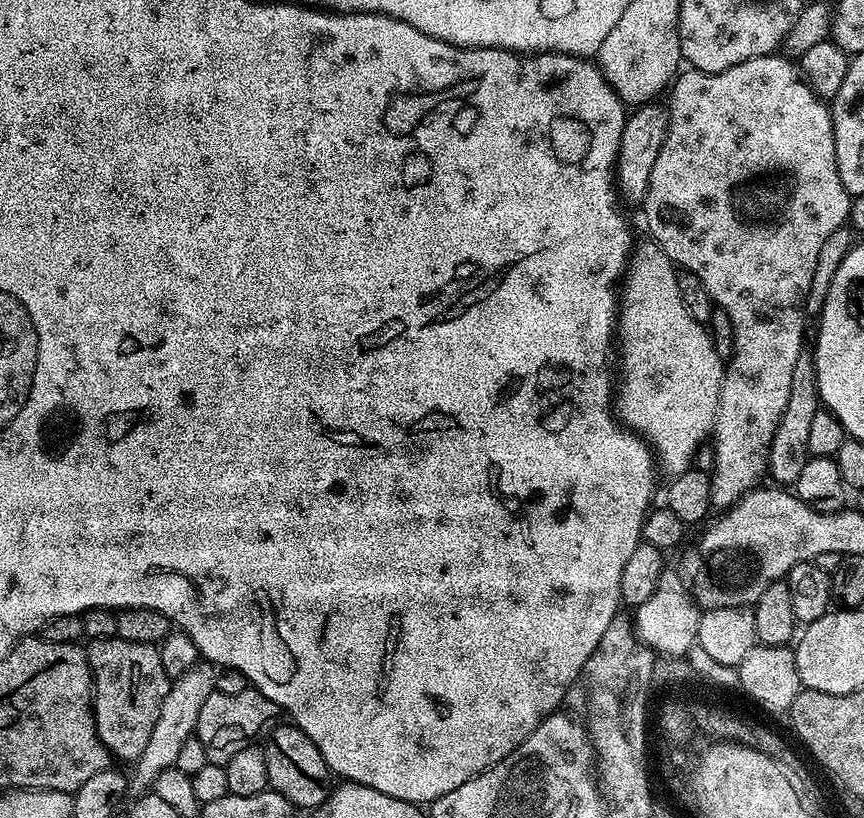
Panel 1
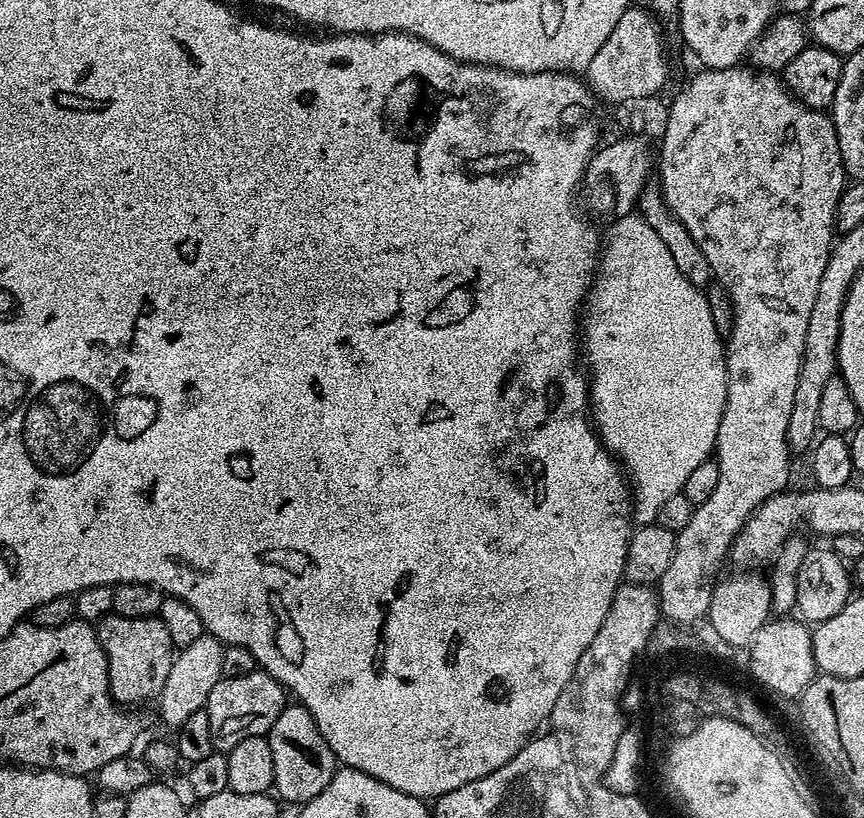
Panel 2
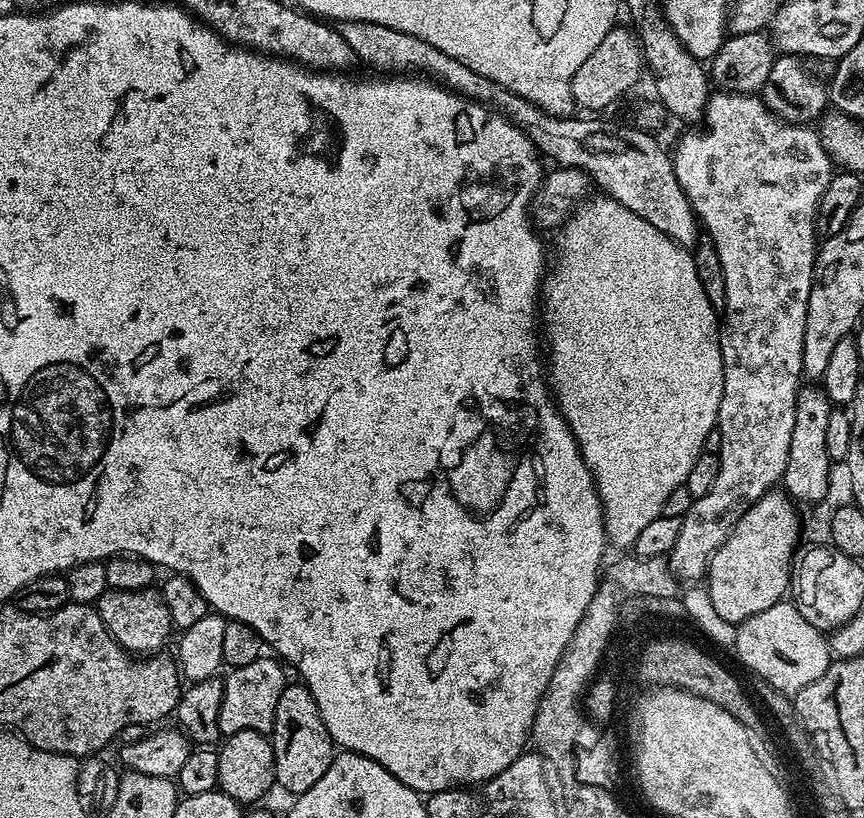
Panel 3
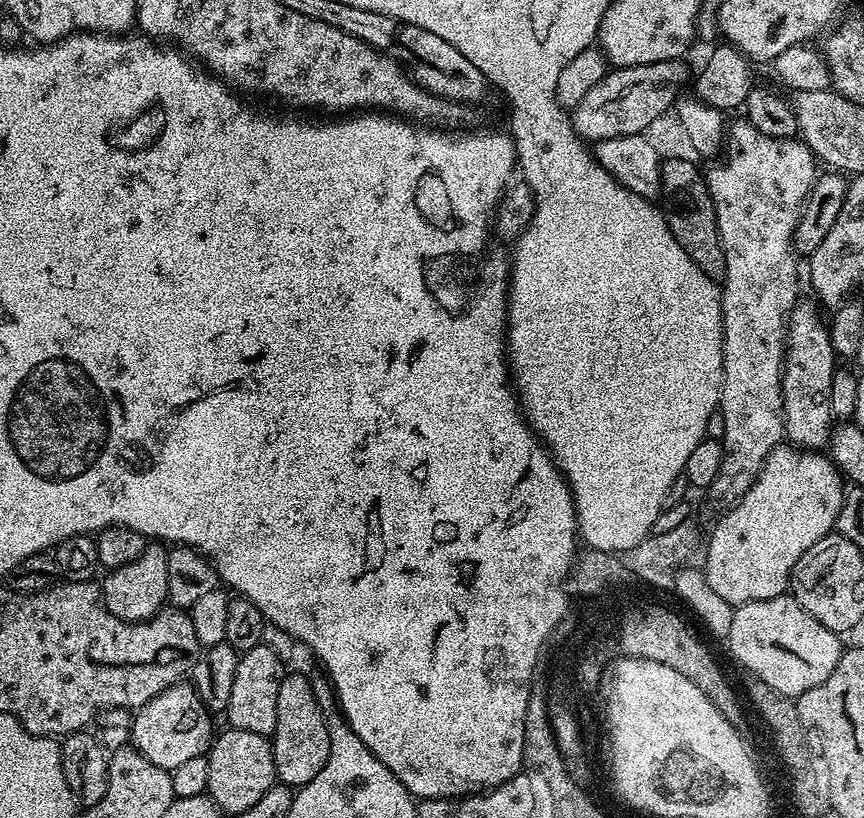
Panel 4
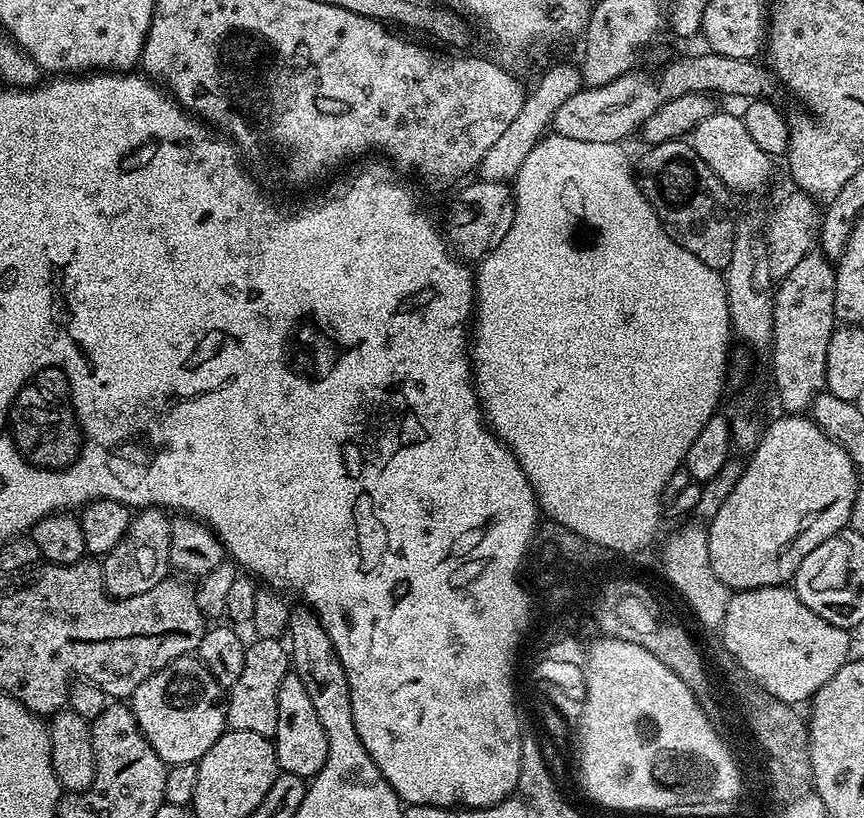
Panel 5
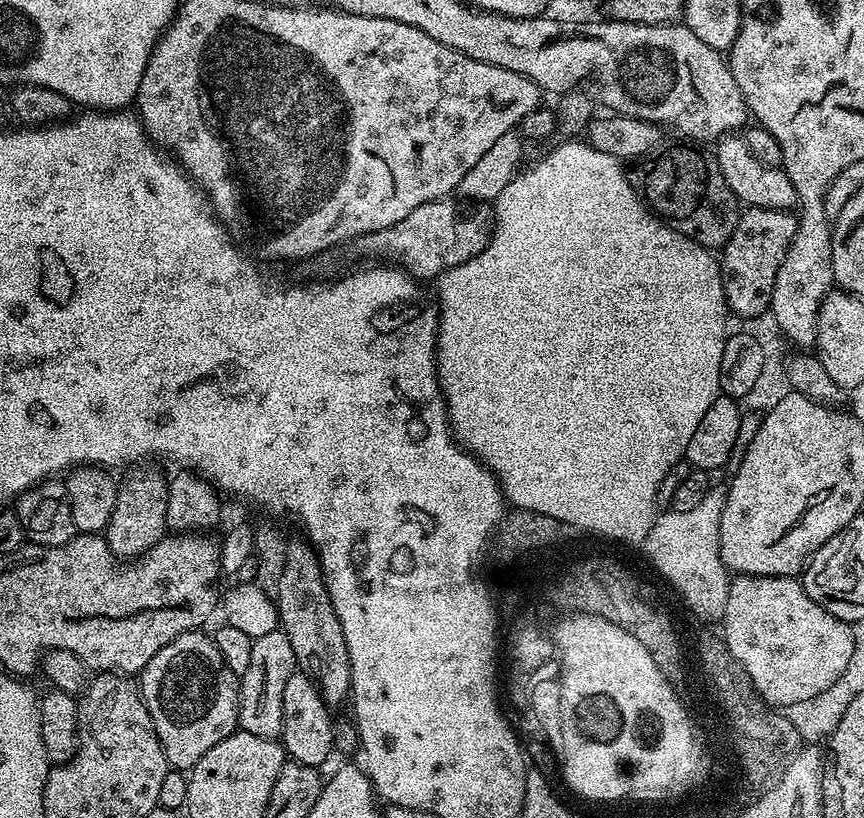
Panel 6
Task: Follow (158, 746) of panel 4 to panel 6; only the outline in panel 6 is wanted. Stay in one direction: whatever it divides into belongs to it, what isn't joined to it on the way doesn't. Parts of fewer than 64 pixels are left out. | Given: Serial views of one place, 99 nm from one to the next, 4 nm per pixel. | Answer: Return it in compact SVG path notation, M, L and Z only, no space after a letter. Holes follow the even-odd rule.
M197 630L174 638L139 673L140 697L150 710L154 730L169 765L190 770L210 750L237 731L240 722L240 682L226 666L211 635Z

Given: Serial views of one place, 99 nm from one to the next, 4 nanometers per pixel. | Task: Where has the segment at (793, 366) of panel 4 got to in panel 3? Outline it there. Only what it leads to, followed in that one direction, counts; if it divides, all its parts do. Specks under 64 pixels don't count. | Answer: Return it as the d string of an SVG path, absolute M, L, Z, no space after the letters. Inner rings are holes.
M804 386L796 394L794 410L794 438L790 438L790 454L783 489L793 501L804 504L816 504L828 492L828 471L834 468L834 462L826 454L826 430L830 423L833 403L820 386ZM812 387L812 388L808 388ZM801 500L801 501L800 501Z

